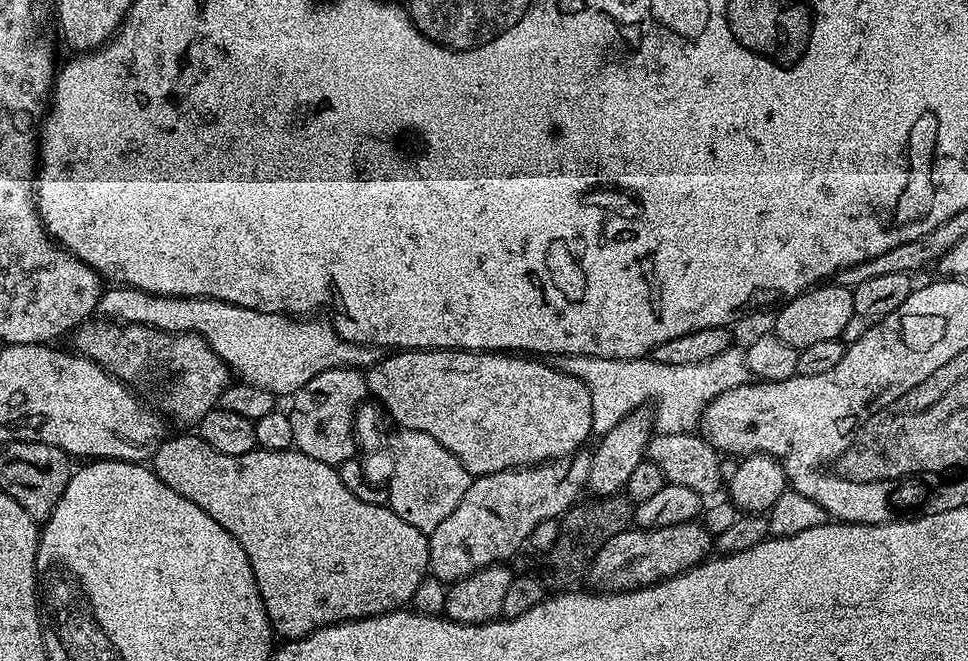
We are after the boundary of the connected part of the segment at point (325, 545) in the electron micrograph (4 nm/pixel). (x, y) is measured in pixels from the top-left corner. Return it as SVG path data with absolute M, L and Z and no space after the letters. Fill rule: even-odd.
M192 434L192 436L176 436L173 440L172 437L165 439L152 456L150 467L159 480L166 482L166 486L170 486L170 490L182 494L182 498L186 498L190 502L194 502L194 506L206 510L206 514L210 514L210 518L214 518L214 522L218 522L218 526L222 526L222 530L229 532L238 542L238 546L242 546L242 550L246 550L246 558L254 570L256 585L260 591L268 621L272 623L272 631L277 637L284 636L280 638L285 641L300 640L320 628L331 624L341 624L343 620L364 620L367 616L381 616L387 612L403 609L405 606L411 605L414 590L418 590L418 582L422 582L424 577L429 575L428 536L426 533L410 526L410 522L398 518L398 514L394 514L391 508L383 504L371 504L362 502L362 498L354 498L354 494L350 494L350 490L346 490L346 486L342 486L339 471L333 465L318 462L318 458L310 458L295 450L287 452L257 450L250 454L227 456L218 454L218 450L214 450L207 442L201 440L199 435Z

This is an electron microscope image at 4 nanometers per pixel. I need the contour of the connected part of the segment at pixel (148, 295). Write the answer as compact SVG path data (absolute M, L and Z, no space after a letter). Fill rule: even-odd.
M112 286L109 290L101 291L98 312L105 321L121 324L144 324L147 328L156 328L159 332L193 332L198 334L222 358L233 373L236 372L245 384L262 386L262 390L270 390L278 398L295 396L310 378L335 368L358 368L367 370L381 359L381 349L367 344L355 344L336 333L331 323L316 318L293 318L282 312L260 312L242 306L234 306L221 300L207 300L205 296L154 296L151 292L143 292L127 286Z

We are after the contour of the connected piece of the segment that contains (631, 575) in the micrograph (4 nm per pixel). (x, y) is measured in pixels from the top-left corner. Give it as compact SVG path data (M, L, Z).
M696 520L682 522L682 526L666 526L666 530L649 532L632 526L622 534L614 534L614 538L610 538L610 542L606 542L602 550L598 550L586 580L596 590L633 592L636 588L658 584L698 567L709 559L713 548L714 536L703 523Z

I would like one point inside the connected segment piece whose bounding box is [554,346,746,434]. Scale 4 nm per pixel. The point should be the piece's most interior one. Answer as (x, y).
(617, 386)

